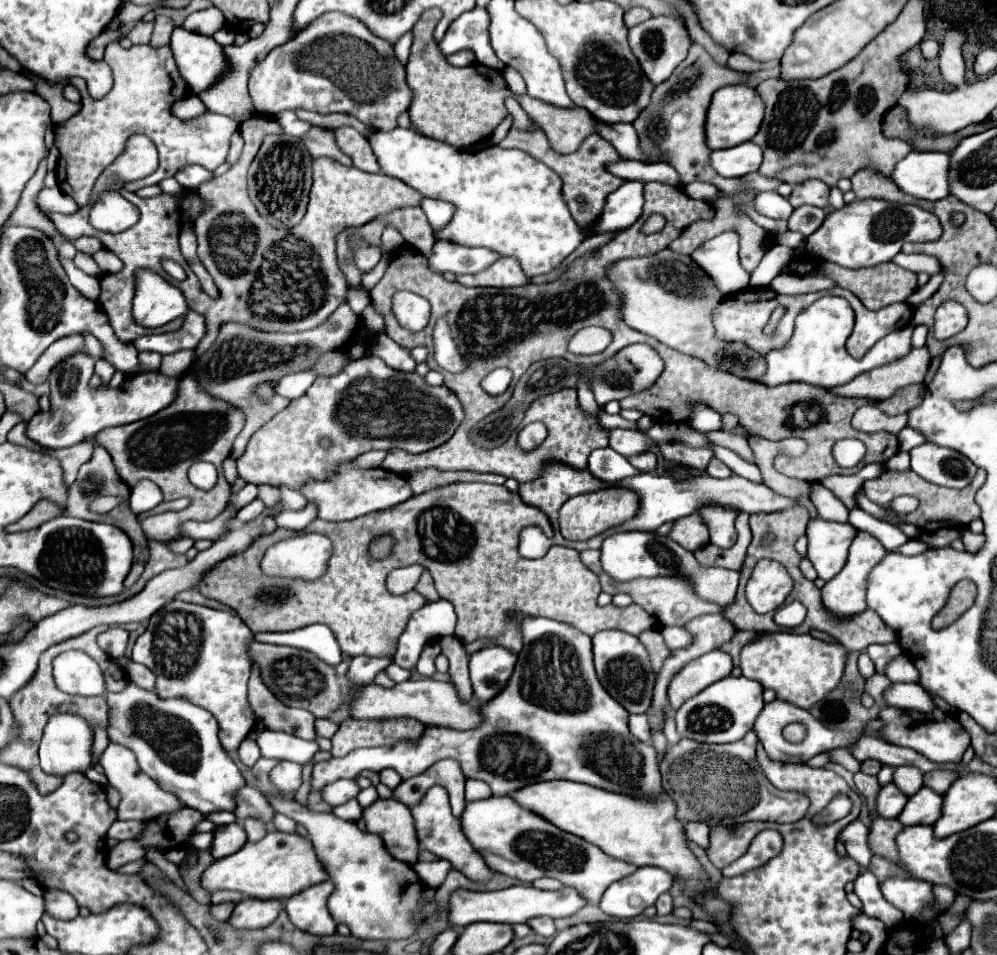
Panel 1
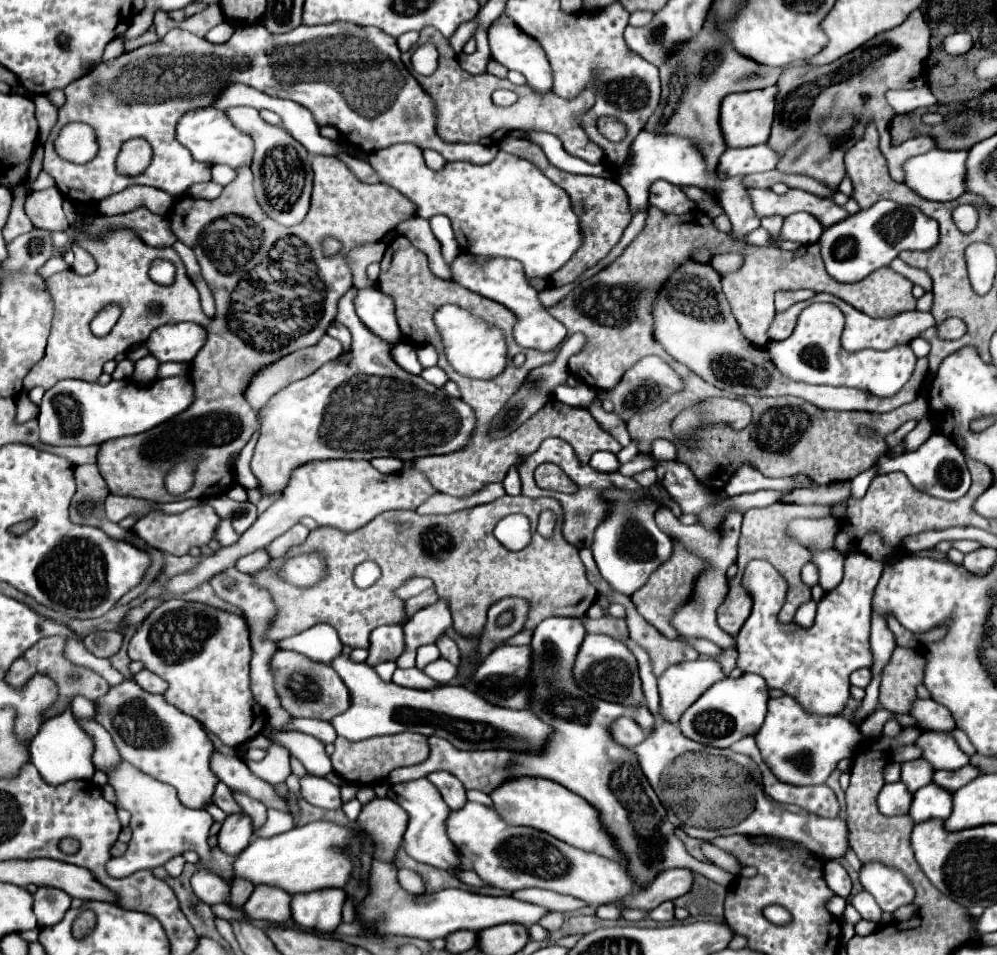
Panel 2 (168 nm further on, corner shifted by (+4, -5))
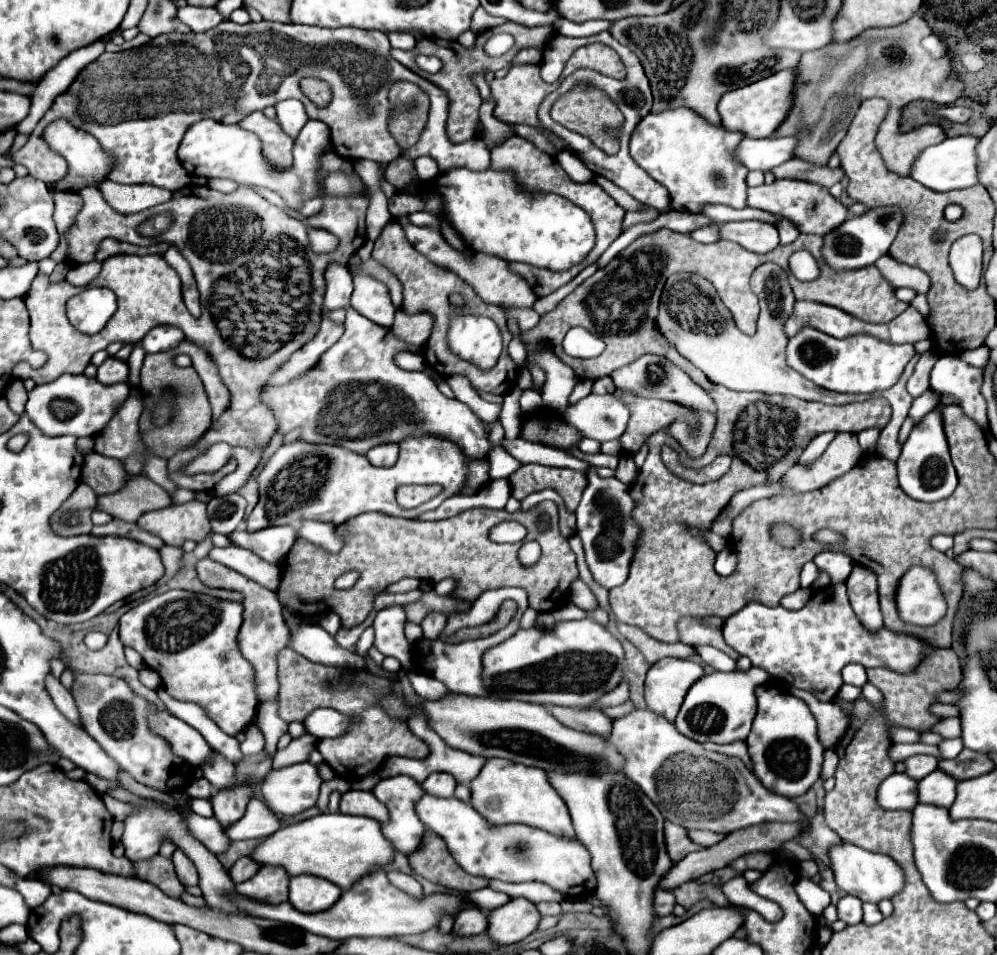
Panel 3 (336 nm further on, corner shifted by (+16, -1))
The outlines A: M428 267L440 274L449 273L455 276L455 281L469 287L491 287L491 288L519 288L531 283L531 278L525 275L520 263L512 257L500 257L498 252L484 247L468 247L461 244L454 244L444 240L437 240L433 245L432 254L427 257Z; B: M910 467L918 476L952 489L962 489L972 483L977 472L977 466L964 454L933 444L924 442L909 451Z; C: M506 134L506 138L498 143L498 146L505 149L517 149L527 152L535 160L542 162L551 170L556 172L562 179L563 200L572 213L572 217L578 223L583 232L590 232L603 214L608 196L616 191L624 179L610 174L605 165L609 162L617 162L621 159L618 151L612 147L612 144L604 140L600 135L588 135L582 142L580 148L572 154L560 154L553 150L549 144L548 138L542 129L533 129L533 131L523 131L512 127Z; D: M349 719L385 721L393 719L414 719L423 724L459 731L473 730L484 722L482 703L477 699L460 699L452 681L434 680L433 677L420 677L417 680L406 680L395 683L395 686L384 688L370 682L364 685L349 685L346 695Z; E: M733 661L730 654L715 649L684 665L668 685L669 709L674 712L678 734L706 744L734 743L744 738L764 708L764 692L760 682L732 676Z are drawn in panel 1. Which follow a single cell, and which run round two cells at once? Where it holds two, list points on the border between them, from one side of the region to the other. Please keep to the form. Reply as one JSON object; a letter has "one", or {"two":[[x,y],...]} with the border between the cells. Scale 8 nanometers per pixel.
{"A":{"two":[[500,258],[475,273],[454,275]]},"B":"one","C":"one","D":"one","E":{"two":[[730,675],[726,675],[707,685],[696,695],[689,697],[674,712]]}}

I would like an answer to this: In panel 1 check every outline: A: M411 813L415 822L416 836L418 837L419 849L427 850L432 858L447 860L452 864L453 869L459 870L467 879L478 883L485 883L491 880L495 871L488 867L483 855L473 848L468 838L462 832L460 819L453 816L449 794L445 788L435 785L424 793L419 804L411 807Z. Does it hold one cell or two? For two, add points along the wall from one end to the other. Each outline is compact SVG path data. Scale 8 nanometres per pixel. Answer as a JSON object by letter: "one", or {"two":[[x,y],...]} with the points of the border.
{"A":"one"}

